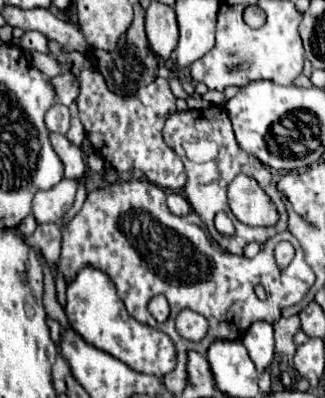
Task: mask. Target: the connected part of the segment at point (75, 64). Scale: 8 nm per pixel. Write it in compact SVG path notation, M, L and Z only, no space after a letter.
M49 42L49 48L55 60L63 68L77 74L81 82L81 94L77 98L77 106L79 106L79 116L85 126L87 138L93 142L95 152L109 162L113 158L113 168L119 174L139 170L147 176L149 182L173 192L181 192L187 180L183 164L179 156L163 142L163 136L161 136L167 116L171 116L177 110L175 96L169 88L169 82L165 78L155 78L151 84L143 86L135 96L121 98L107 88L101 72L85 54L79 54L79 52L65 54L55 42Z

